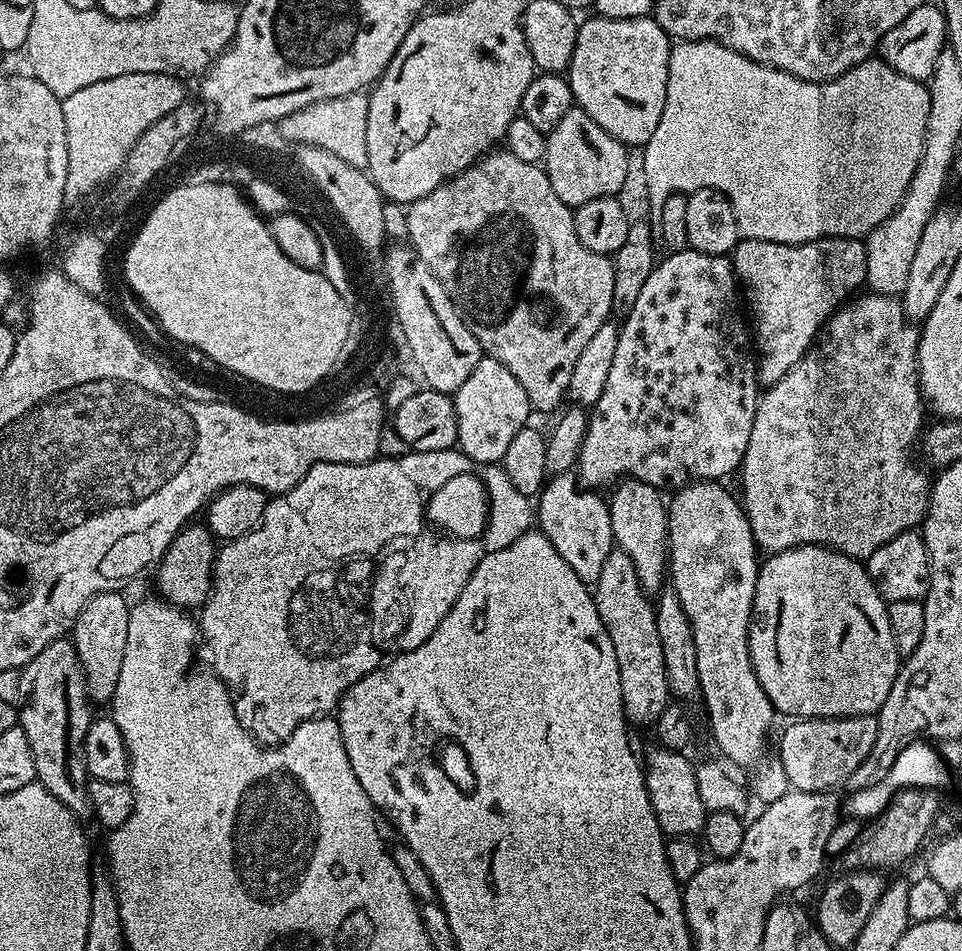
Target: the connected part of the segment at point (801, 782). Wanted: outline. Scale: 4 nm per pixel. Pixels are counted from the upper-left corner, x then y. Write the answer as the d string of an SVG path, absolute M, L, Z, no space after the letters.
M838 716L835 718L796 718L780 736L778 755L782 762L782 770L786 770L789 785L798 792L826 792L835 789L835 784L843 785L858 766L870 754L880 729L877 717L870 716Z

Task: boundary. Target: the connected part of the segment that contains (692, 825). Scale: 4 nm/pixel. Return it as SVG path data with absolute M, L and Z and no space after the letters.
M663 746L655 747L642 756L644 781L654 810L654 818L658 818L658 826L664 831L665 837L695 837L703 833L706 815L702 797L698 794L697 765L688 761L683 751L675 752Z

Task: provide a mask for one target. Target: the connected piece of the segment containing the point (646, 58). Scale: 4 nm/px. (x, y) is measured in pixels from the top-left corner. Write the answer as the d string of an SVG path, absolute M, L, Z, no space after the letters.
M593 15L576 30L576 45L572 61L566 73L568 85L572 88L572 99L606 134L618 138L626 146L643 146L650 142L650 134L662 118L662 106L666 106L668 85L668 59L672 53L670 37L664 33L655 18L606 18Z

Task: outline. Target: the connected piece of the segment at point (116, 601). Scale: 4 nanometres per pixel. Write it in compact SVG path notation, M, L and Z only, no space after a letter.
M123 591L99 592L82 606L70 639L80 668L84 671L84 681L88 698L93 705L107 705L118 686L118 674L122 670L122 654L126 654L126 626L130 626L130 604L124 601Z

